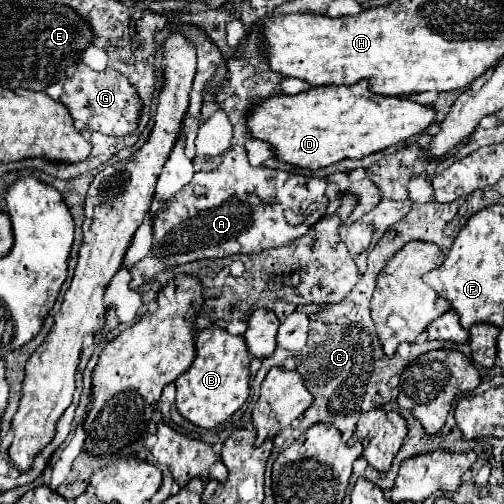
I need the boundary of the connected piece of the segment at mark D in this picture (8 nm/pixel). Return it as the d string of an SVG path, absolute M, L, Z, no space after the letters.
M362 80L354 86L320 86L294 96L278 94L268 100L262 100L248 116L248 130L254 138L270 142L276 150L278 160L294 166L318 170L346 158L364 158L368 154L374 154L398 142L404 142L412 136L418 136L434 122L434 118L436 118L436 110L432 106L422 106L406 96L376 94L370 90L368 80Z

